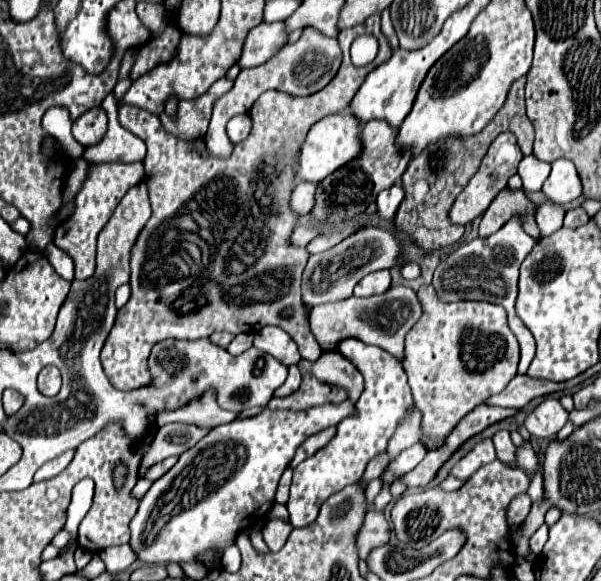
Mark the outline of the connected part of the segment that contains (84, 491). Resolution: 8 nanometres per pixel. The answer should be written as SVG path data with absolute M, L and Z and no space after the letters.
M80 481L76 487L72 490L72 503L68 507L68 521L64 525L64 529L72 535L72 541L60 549L60 555L64 555L66 551L76 551L78 543L76 543L76 537L78 537L78 523L84 519L84 515L88 513L90 505L92 505L92 487L86 481Z

